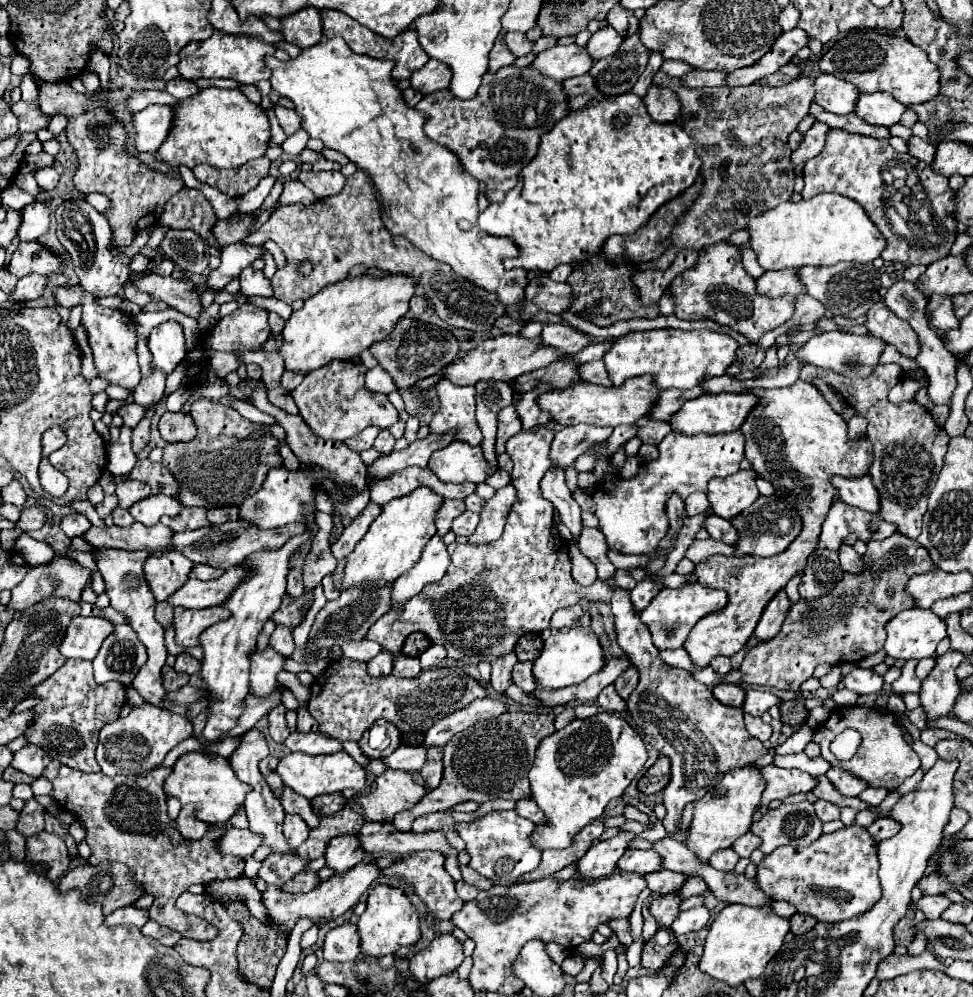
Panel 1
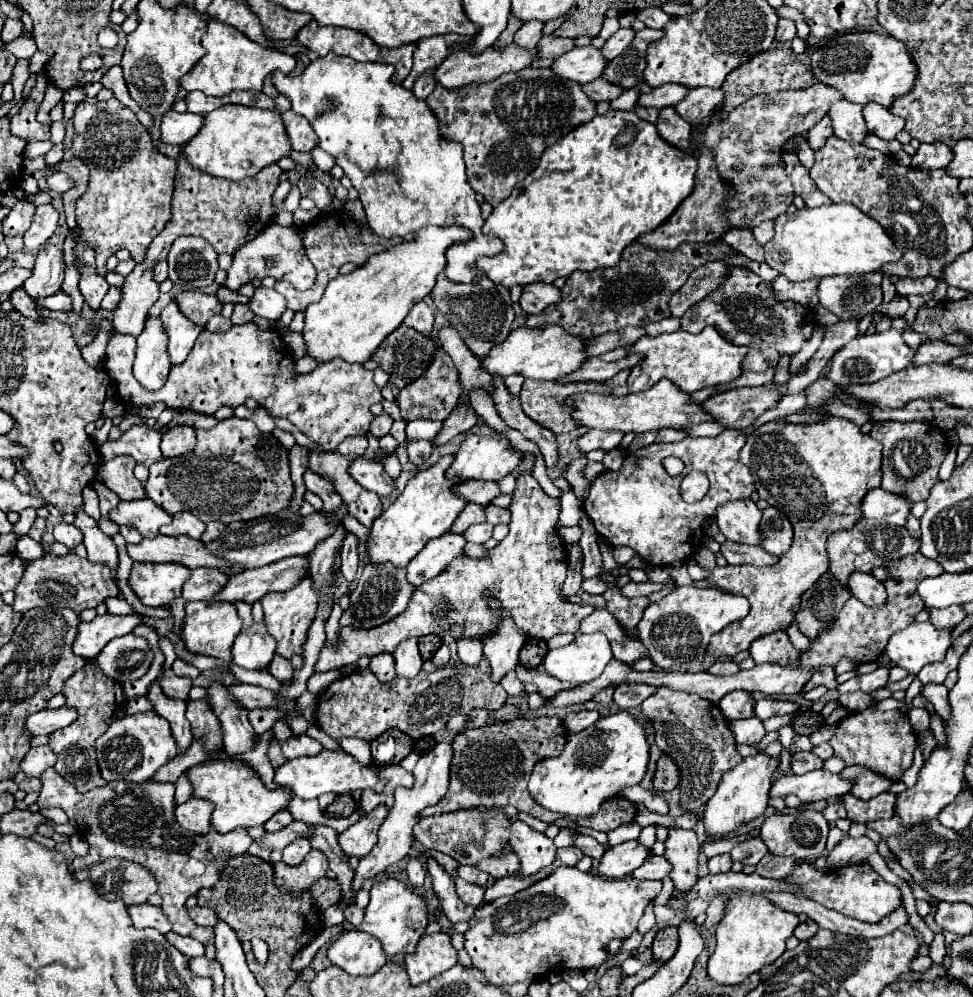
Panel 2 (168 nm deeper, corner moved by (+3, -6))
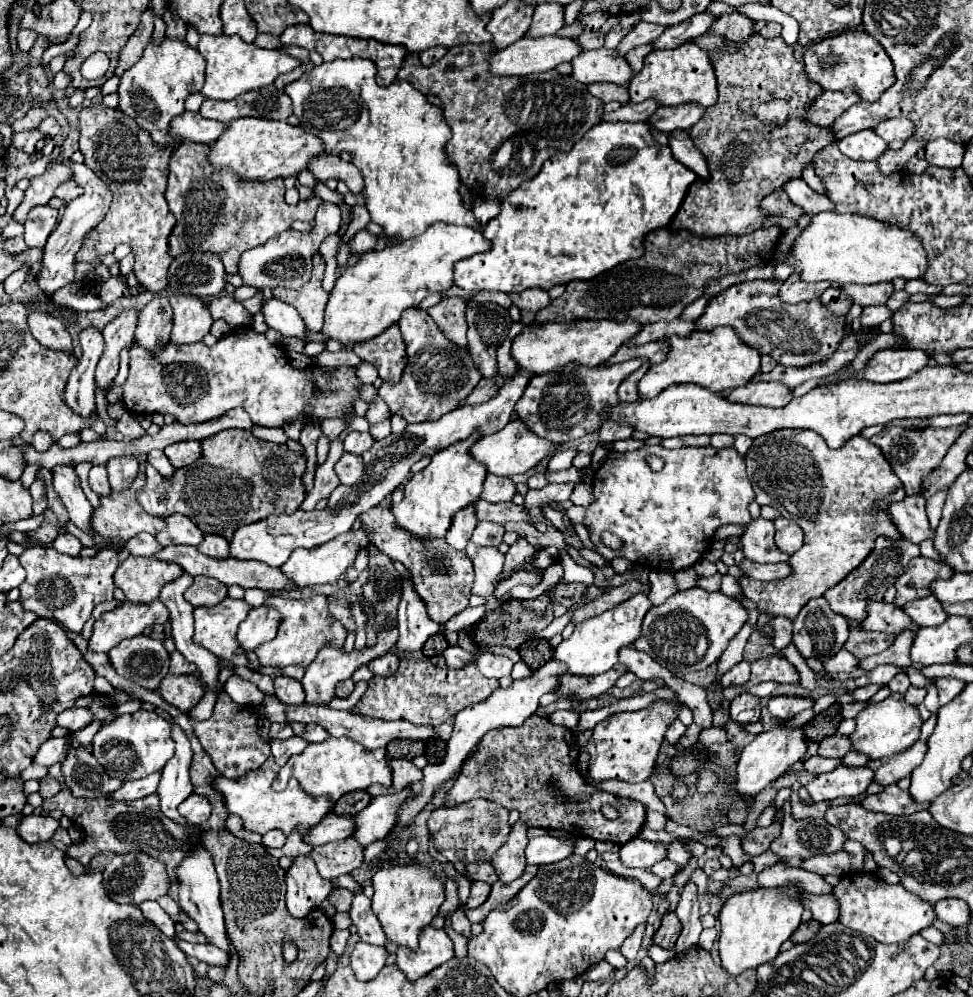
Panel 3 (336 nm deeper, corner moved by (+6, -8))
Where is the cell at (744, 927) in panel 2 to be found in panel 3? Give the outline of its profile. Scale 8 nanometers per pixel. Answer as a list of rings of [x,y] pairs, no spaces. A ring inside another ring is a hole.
[[[786,887],[778,889],[752,889],[744,893],[734,893],[726,899],[720,909],[720,959],[722,969],[728,975],[740,975],[750,967],[758,967],[772,961],[780,953],[780,945],[798,929],[802,905],[784,893]],[[782,889],[782,891],[778,891]]]

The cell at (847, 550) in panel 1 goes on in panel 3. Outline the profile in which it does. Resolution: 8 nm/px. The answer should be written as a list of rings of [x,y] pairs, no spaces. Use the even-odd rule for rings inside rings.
[[[874,601],[870,603],[870,607],[866,607],[868,617],[864,619],[864,629],[870,631],[888,631],[888,633],[900,633],[904,629],[918,629],[918,625],[896,605],[888,603],[888,601]]]

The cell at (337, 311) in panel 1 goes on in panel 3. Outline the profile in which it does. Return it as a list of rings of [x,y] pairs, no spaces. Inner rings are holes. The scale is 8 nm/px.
[[[434,223],[418,237],[384,247],[382,251],[364,253],[356,265],[348,267],[336,279],[320,333],[344,347],[370,341],[390,325],[398,323],[404,309],[420,305],[420,301],[434,291],[446,291],[452,285],[456,261],[488,249],[490,241],[484,239],[482,231],[474,231],[464,225]]]

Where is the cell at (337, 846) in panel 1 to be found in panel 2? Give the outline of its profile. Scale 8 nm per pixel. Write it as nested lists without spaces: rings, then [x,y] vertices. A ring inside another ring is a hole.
[[[381,805],[371,813],[365,813],[357,823],[339,833],[339,845],[349,857],[365,857],[377,843],[377,831],[383,825],[389,807]]]

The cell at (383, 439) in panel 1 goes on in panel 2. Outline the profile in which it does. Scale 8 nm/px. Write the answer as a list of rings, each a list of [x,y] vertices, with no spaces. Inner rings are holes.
[[[381,413],[381,415],[377,415],[377,417],[371,421],[371,433],[379,439],[379,437],[383,437],[383,435],[389,433],[391,423],[393,423],[393,419],[391,419],[387,413]]]

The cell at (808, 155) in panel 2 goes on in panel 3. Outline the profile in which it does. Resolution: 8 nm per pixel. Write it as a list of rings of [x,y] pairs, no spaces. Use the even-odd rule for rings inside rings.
[[[806,165],[806,167],[804,167],[804,171],[802,171],[802,179],[804,179],[804,181],[806,181],[814,191],[824,193],[824,187],[822,187],[820,179],[814,175],[814,167],[812,167],[812,165]]]

